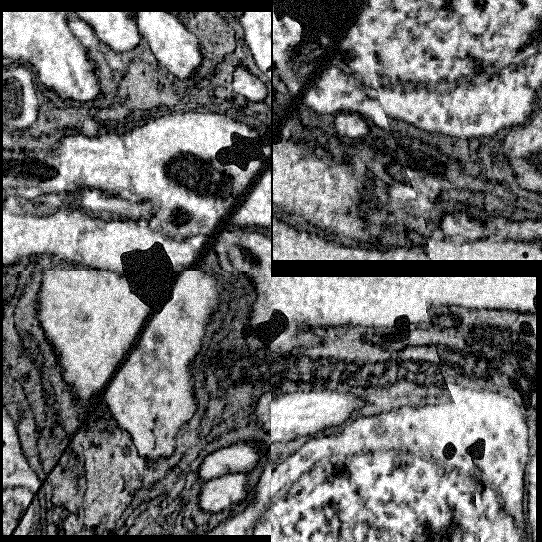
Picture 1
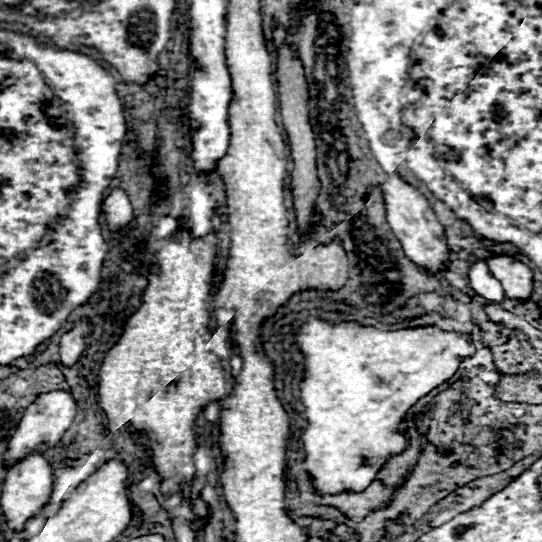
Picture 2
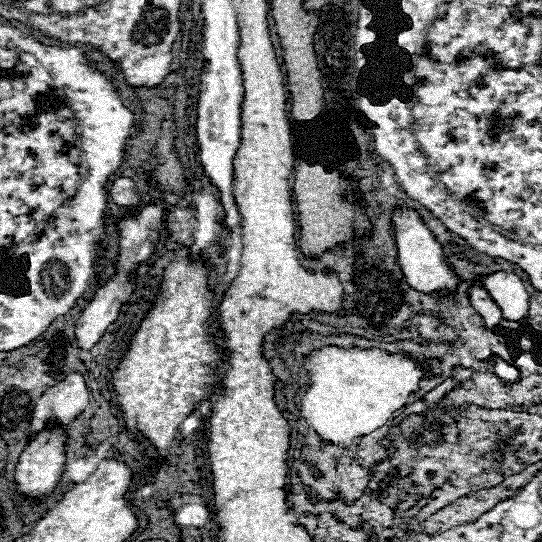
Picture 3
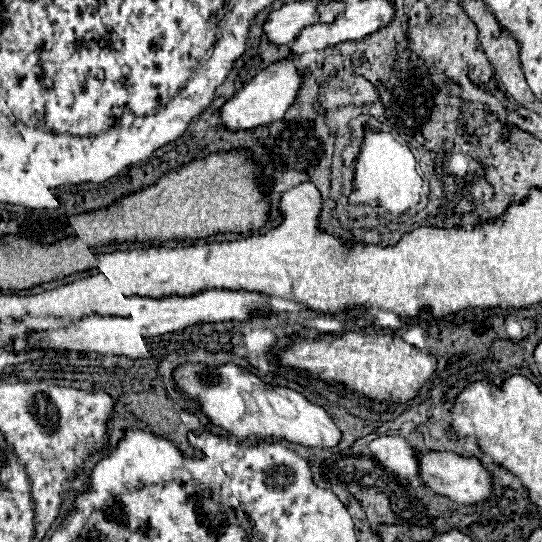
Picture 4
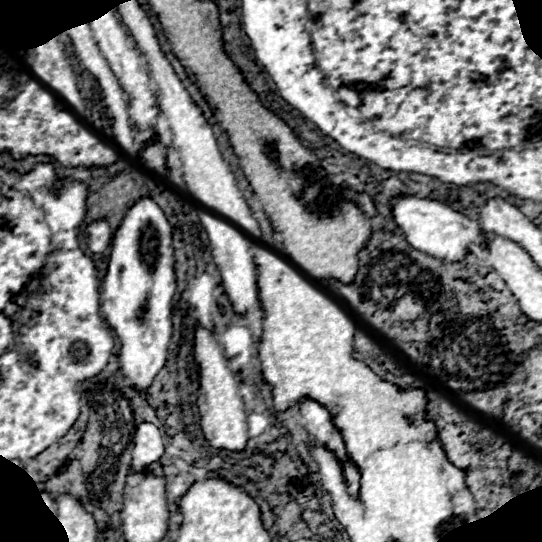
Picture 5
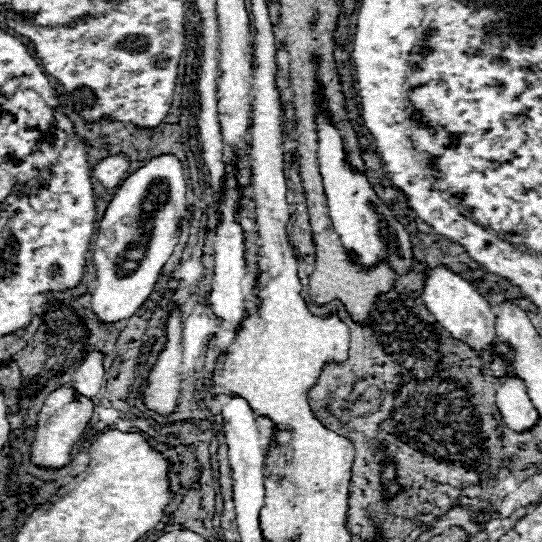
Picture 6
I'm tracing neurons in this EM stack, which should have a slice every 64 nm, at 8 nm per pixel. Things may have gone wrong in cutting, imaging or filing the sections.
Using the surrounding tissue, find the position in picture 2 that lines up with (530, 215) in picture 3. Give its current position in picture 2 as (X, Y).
(537, 206)

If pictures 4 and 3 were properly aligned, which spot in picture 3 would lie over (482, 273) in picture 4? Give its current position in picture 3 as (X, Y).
(250, 487)

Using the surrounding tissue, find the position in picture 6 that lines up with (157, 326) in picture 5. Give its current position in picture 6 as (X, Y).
(137, 280)

